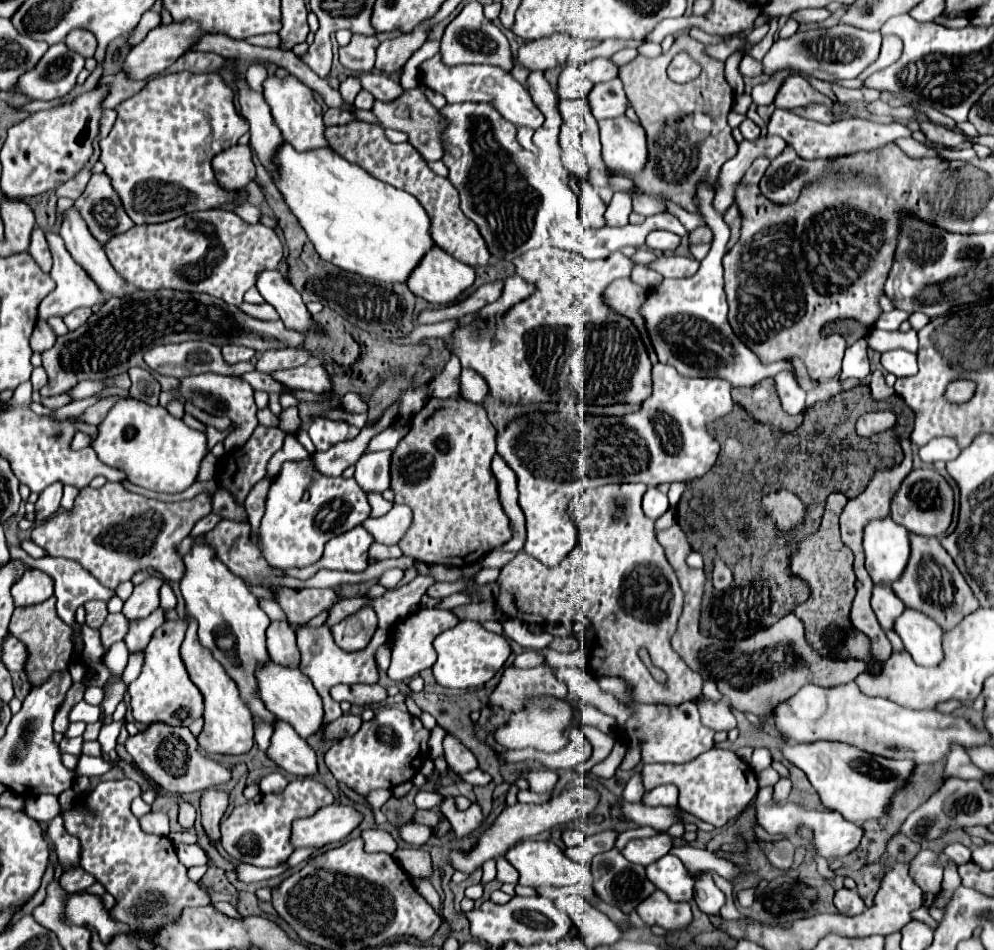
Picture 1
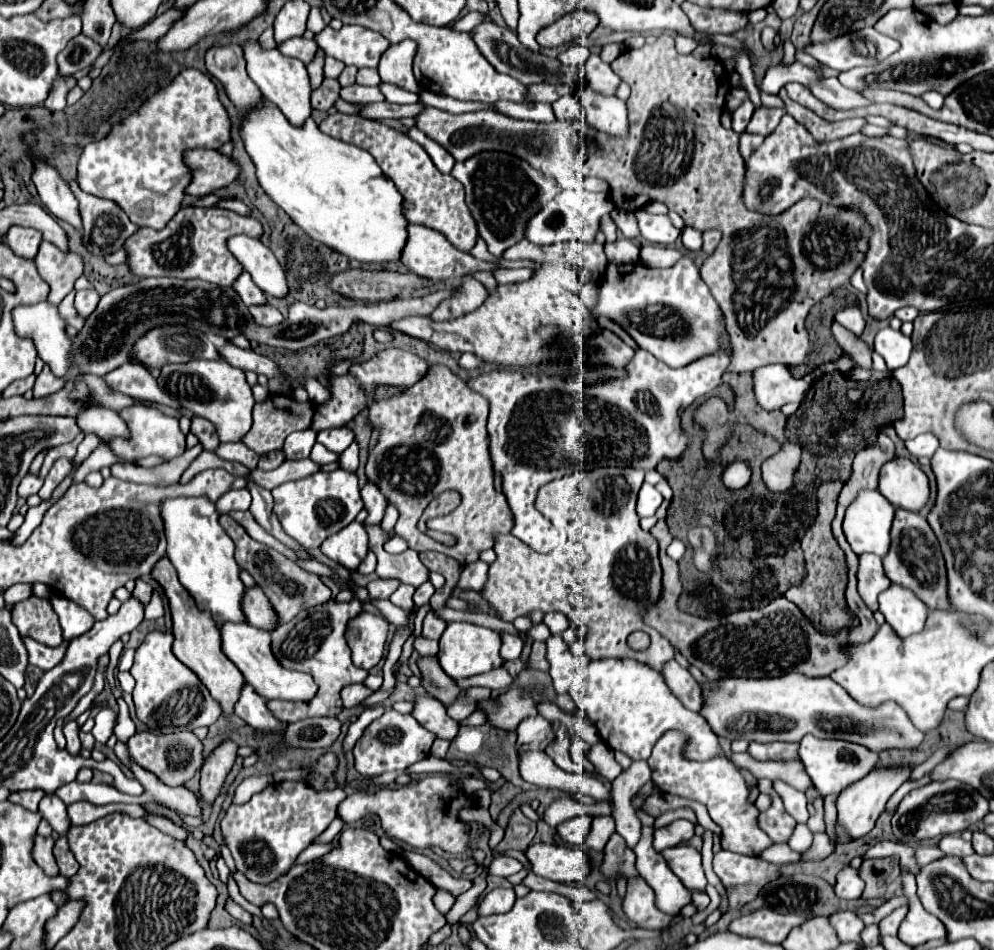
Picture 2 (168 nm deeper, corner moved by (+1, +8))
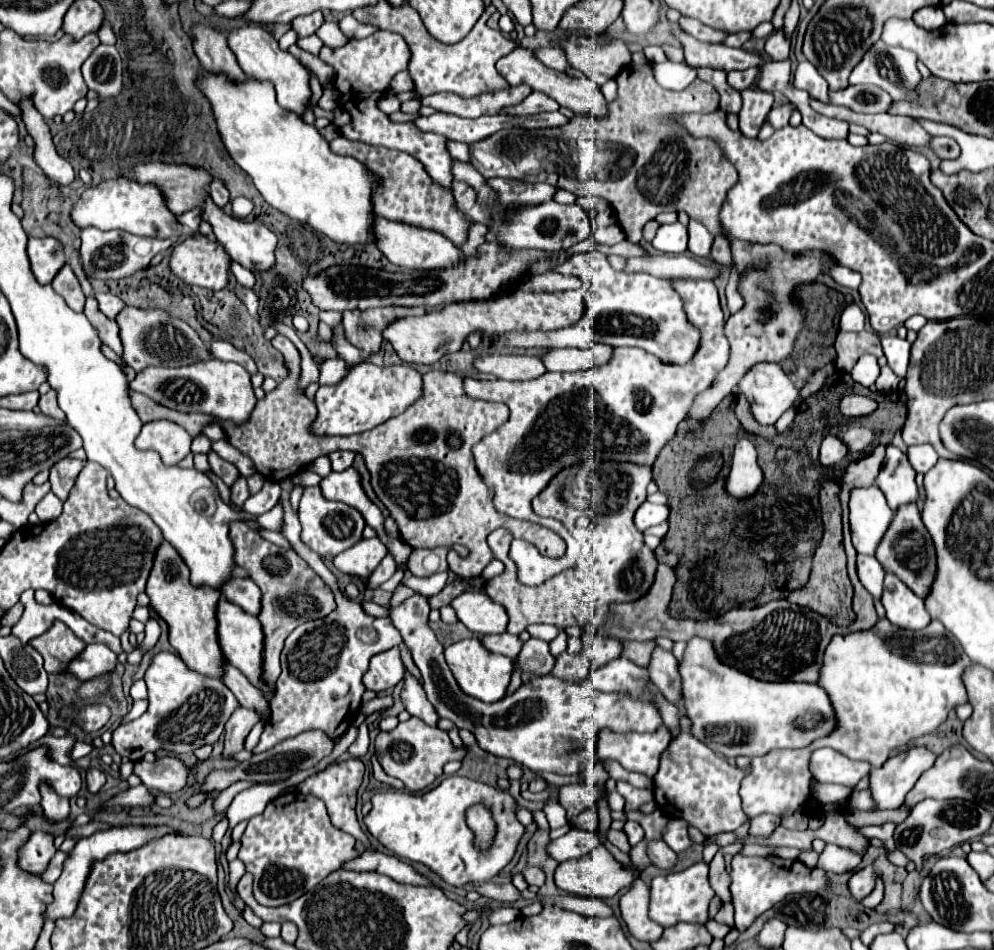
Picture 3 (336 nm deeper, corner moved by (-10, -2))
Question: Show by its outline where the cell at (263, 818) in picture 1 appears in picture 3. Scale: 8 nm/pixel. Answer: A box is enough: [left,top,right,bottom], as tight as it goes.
[238,791,356,907]

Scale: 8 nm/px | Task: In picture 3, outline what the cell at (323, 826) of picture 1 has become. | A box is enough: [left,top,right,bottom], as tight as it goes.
[364,775,524,885]

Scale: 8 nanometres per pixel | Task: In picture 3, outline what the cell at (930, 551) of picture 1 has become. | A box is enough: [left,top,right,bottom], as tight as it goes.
[876,503,936,599]

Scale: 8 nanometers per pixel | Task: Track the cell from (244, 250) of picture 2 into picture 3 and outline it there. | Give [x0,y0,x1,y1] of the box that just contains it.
[204,199,276,273]

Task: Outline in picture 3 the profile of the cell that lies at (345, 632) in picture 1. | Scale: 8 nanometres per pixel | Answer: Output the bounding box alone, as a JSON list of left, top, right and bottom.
[364,647,406,693]

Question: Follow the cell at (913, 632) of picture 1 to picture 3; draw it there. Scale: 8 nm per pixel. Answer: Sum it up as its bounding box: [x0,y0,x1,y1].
[882,575,932,631]

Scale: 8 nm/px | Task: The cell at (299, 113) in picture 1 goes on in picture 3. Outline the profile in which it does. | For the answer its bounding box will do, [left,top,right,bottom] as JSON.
[228,25,312,117]

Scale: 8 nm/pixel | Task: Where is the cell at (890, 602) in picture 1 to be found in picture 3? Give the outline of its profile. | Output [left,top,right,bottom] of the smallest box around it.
[858,555,884,601]

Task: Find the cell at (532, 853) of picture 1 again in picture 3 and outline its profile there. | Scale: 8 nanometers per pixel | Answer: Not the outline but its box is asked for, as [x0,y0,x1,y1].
[554,845,636,899]

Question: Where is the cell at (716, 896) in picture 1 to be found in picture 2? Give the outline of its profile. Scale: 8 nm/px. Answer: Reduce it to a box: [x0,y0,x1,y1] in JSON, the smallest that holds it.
[661,845,707,891]

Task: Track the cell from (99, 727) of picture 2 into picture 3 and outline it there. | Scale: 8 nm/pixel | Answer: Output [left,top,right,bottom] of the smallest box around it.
[112,651,240,761]

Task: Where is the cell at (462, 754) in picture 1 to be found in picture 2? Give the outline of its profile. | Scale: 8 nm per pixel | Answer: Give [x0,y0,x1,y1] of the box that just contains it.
[411,695,459,739]

